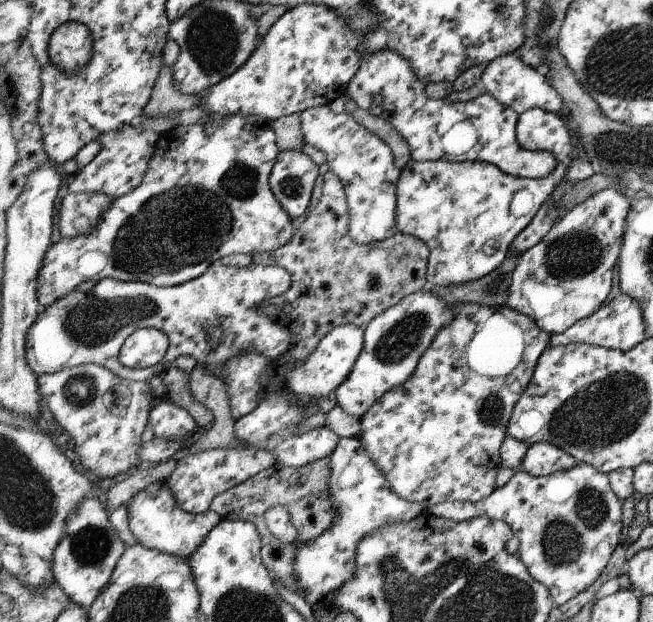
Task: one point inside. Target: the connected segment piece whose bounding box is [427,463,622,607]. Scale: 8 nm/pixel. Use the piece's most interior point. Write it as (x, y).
(568, 523)

